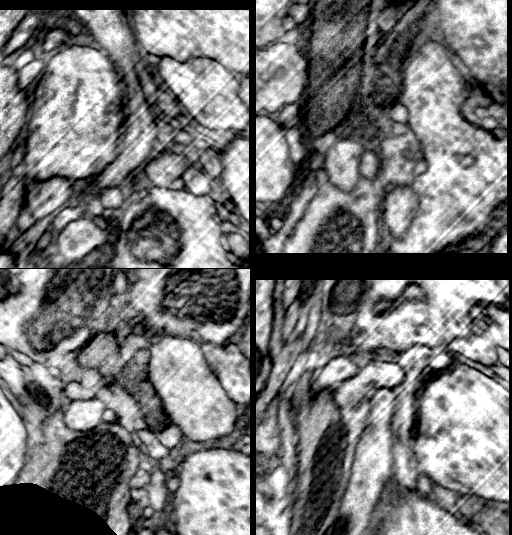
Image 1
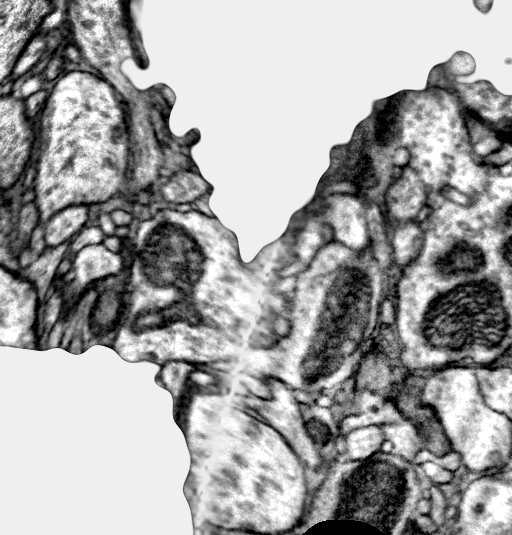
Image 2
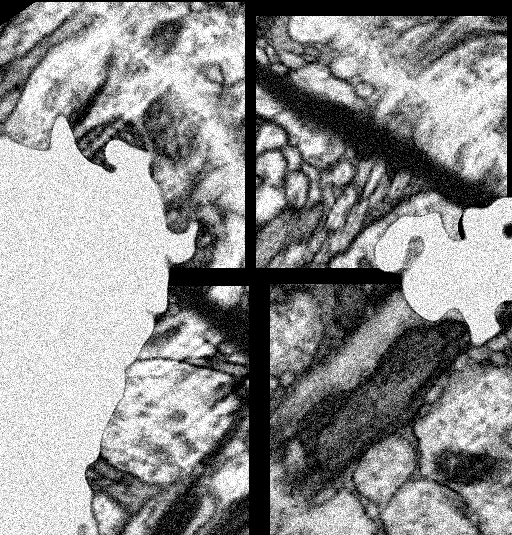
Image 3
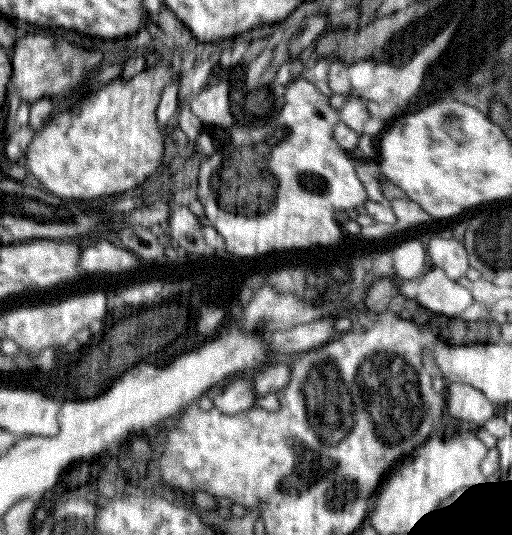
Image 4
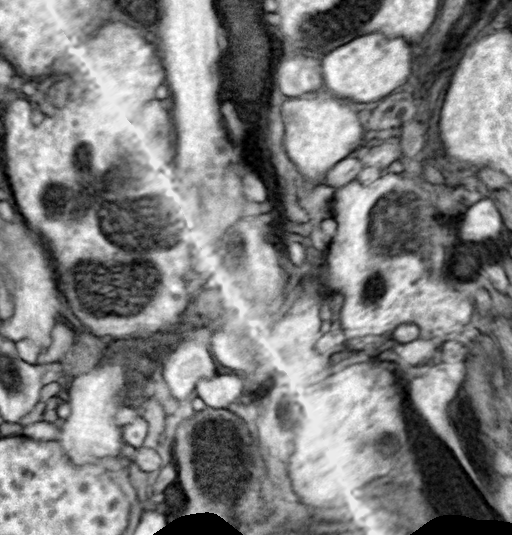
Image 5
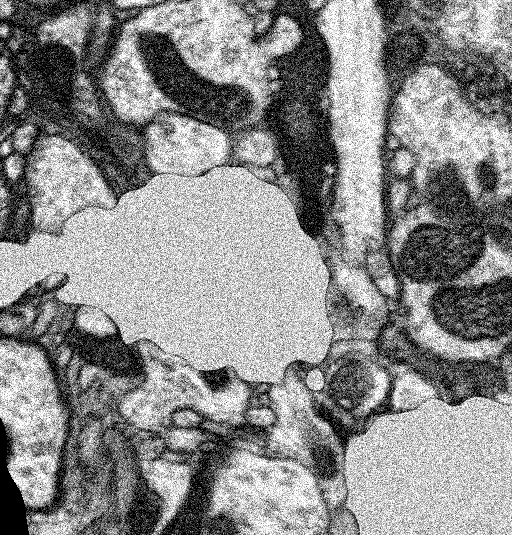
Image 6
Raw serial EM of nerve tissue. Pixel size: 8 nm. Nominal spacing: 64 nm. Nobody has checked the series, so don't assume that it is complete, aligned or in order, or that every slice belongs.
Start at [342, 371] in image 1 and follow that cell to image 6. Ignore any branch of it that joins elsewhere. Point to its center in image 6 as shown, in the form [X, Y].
[150, 449]

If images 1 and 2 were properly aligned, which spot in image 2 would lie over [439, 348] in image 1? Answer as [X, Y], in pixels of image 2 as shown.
[202, 361]

